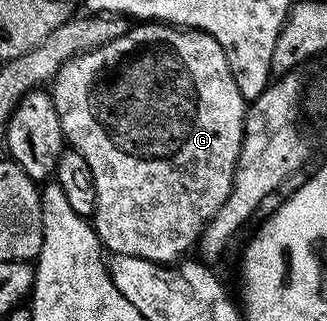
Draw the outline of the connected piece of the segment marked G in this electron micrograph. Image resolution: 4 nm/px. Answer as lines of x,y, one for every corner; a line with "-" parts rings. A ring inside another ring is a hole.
140,22
133,26
136,26
133,30
132,27
125,29
122,36
99,46
97,50
86,50
62,64
50,83
50,93
54,108
58,108
58,120
62,124
65,143
71,149
82,152
82,157
86,159
86,164
90,164
90,172
94,175
94,188
98,192
94,225
101,247
113,255
125,254
151,262
176,264
187,255
184,253
191,246
193,249
199,243
206,224
220,211
222,204
226,202
226,196
230,196
238,152
244,139
246,99
242,92
238,92
238,84
234,84
234,76
230,72
224,49
209,34
204,34
201,30
169,26
167,22

